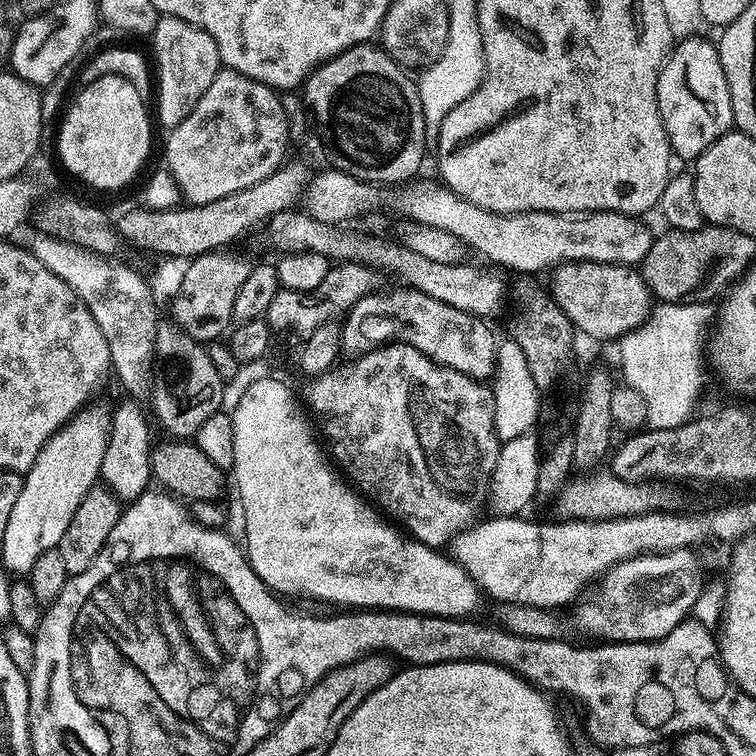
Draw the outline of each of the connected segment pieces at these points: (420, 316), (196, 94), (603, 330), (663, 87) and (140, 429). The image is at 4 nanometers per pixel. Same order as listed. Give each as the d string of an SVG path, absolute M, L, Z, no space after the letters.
M396 286L393 292L384 292L363 296L359 302L346 313L343 321L343 339L356 347L383 346L389 342L414 342L416 349L426 354L435 364L444 364L448 368L458 370L476 380L487 381L496 370L496 349L498 339L488 329L489 321L479 316L471 316L468 312L458 310L454 306L446 306L446 302L438 302L438 298L430 298L430 294L422 294L407 286Z
M161 15L160 21L156 23L150 43L153 52L151 55L154 57L154 76L158 81L154 92L154 116L158 124L160 119L164 130L171 130L188 117L198 98L206 94L206 86L210 86L210 82L214 82L214 78L219 74L222 65L218 46L214 46L214 38L210 38L206 30L182 18L166 15Z
M577 260L557 264L551 269L552 284L550 294L556 299L556 304L570 318L573 328L577 333L589 336L592 340L619 341L627 332L632 332L649 314L654 304L654 297L649 292L646 282L640 277L635 267L627 264L603 264L593 260Z
M692 36L675 45L664 62L664 68L658 78L658 110L662 114L664 129L668 135L668 144L673 153L688 162L695 161L697 156L705 152L709 146L724 133L733 127L732 103L730 102L730 90L726 82L726 74L722 70L720 61L720 49L715 43L703 40L700 36Z
M124 398L117 408L111 409L112 429L108 432L106 454L102 458L100 480L121 502L137 500L143 492L149 491L152 474L152 454L154 439L148 433L148 422L139 403L131 398Z

